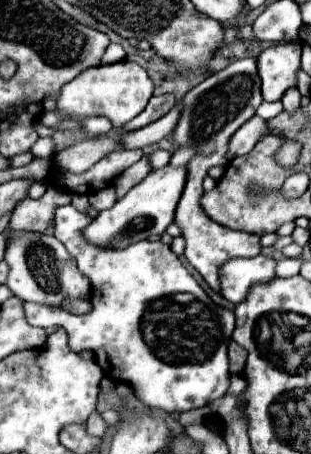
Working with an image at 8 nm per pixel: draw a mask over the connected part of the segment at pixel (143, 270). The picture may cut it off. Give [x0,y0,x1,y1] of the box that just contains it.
[24,205,234,413]

